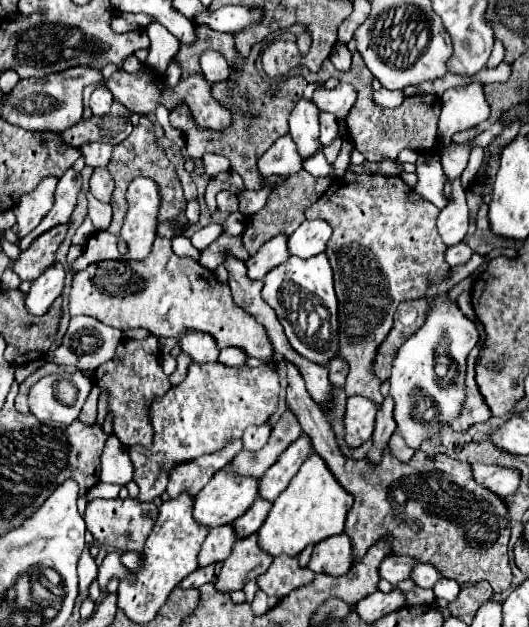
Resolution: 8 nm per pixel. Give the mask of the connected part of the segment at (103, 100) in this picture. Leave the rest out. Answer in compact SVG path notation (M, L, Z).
M97 86L97 88L93 90L91 98L89 98L89 106L91 106L93 114L95 114L95 116L103 116L103 114L107 114L109 108L111 108L111 104L113 104L113 96L111 96L111 92L109 92L107 88L103 88L103 86Z

